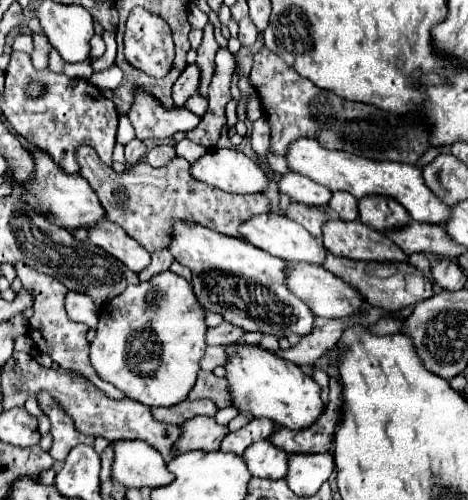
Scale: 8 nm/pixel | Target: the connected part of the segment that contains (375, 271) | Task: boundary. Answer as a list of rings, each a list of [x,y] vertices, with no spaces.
[[[325,249],[325,261],[323,267],[329,269],[333,275],[339,275],[345,283],[351,283],[363,297],[365,301],[369,301],[375,307],[385,307],[391,311],[399,311],[411,303],[417,303],[419,299],[429,299],[433,295],[433,285],[427,281],[425,285],[425,293],[421,297],[409,295],[405,289],[405,273],[415,273],[419,275],[419,271],[411,265],[411,263],[379,263],[379,261],[353,261],[347,257],[337,257],[331,251]]]

